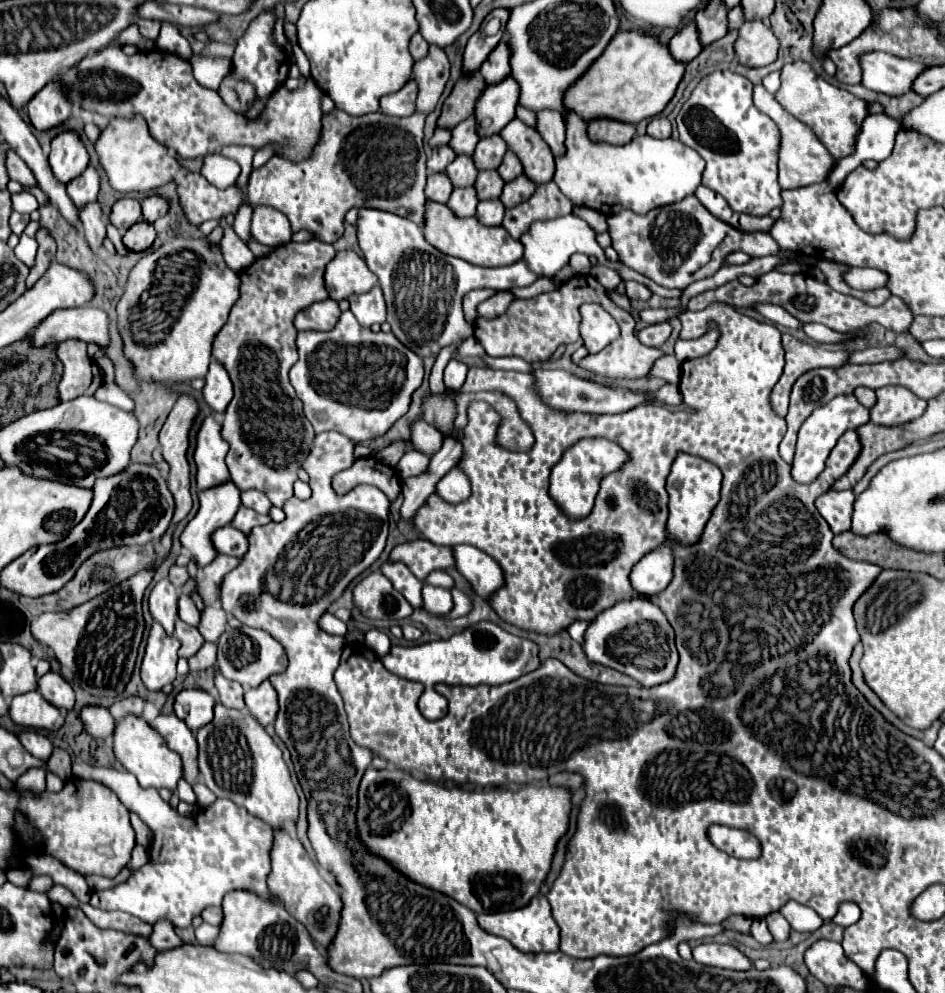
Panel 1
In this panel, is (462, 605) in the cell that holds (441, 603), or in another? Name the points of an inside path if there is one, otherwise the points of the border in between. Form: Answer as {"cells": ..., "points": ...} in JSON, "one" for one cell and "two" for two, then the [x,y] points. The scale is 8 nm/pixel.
{"cells":"two","points":[[443,617],[444,615],[449,614],[449,612],[451,612],[451,610],[454,608],[454,602],[453,598],[451,597],[450,590]]}

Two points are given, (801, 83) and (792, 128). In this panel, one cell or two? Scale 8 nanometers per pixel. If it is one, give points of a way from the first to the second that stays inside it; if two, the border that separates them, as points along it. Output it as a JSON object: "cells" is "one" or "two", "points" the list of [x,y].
{"cells":"two","points":[[774,94],[776,101],[790,115],[799,119],[804,125],[807,125],[814,132],[814,135],[818,137],[820,143],[837,160]]}

